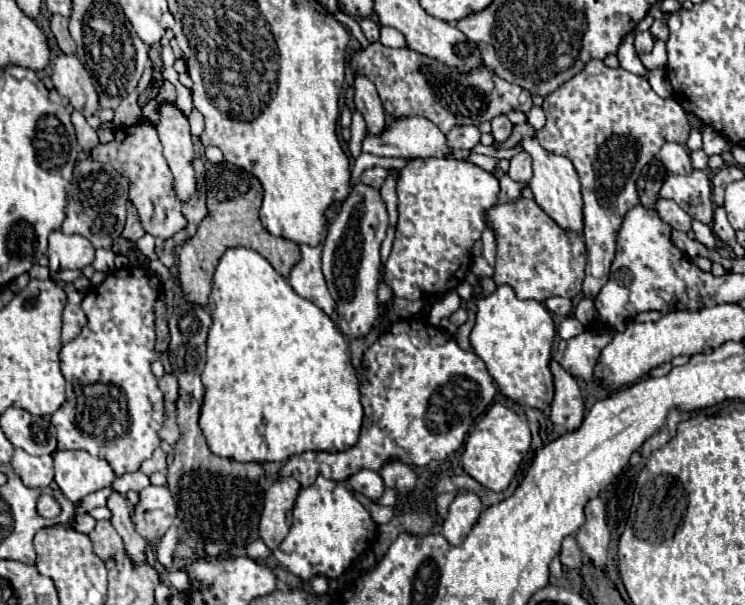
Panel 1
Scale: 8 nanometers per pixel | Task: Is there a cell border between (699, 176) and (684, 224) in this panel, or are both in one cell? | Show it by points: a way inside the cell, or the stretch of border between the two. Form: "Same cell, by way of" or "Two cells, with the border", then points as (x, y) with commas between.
Two cells, with the border (659, 198), (675, 201), (684, 211), (686, 211), (686, 213), (688, 213), (688, 215), (690, 215), (690, 217), (692, 217), (693, 220)

